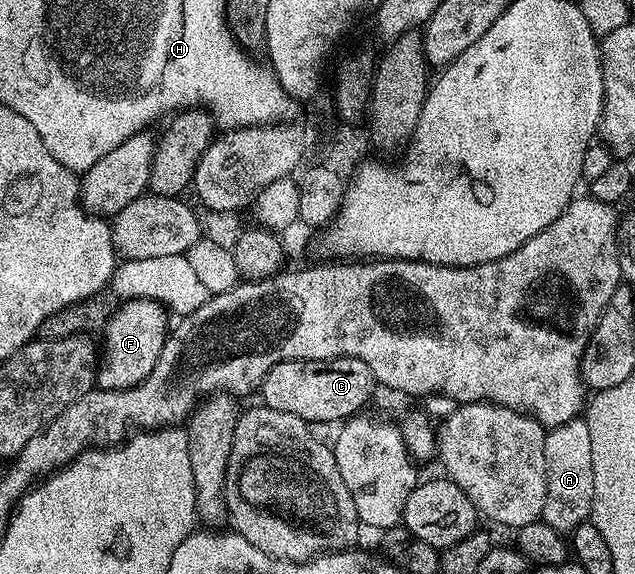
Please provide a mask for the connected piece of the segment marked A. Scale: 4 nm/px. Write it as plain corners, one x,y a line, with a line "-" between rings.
583,417
571,418
569,422
551,427
544,436
544,459
546,460
546,496
542,520
561,532
571,532
579,522
589,521
594,504
594,456
590,452
590,428

